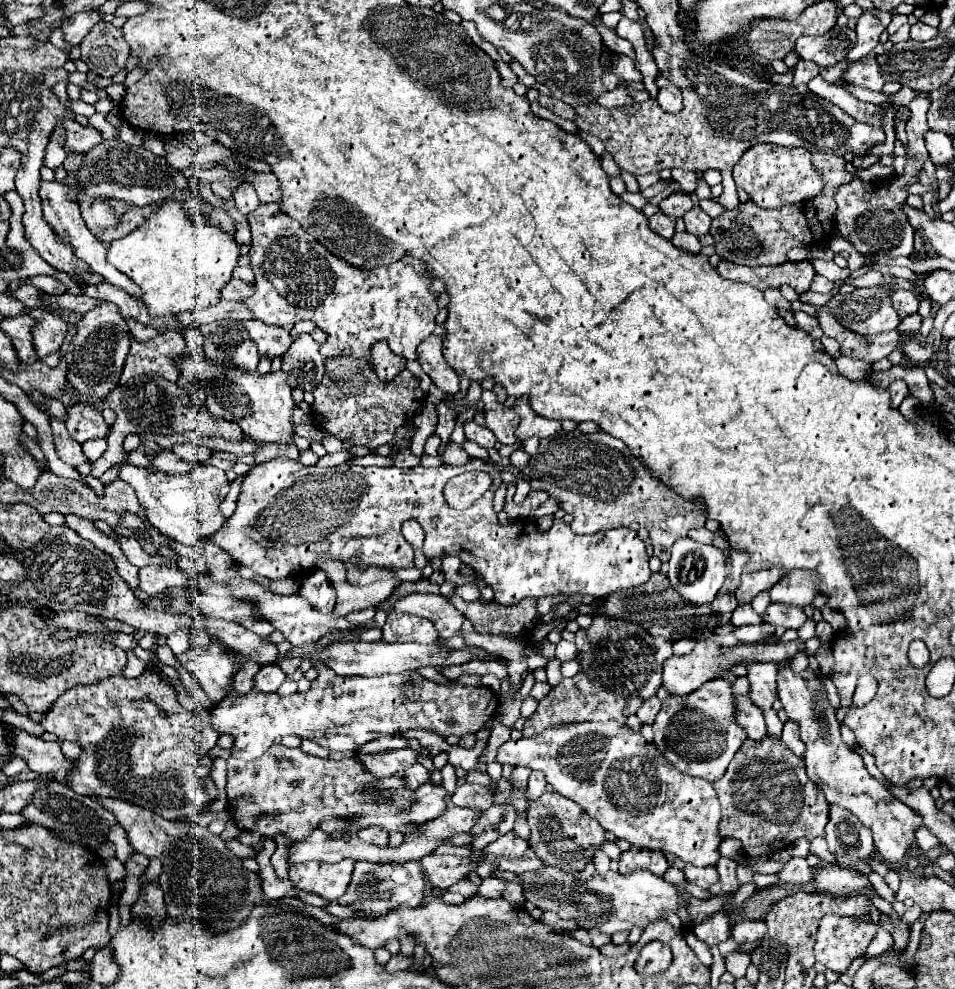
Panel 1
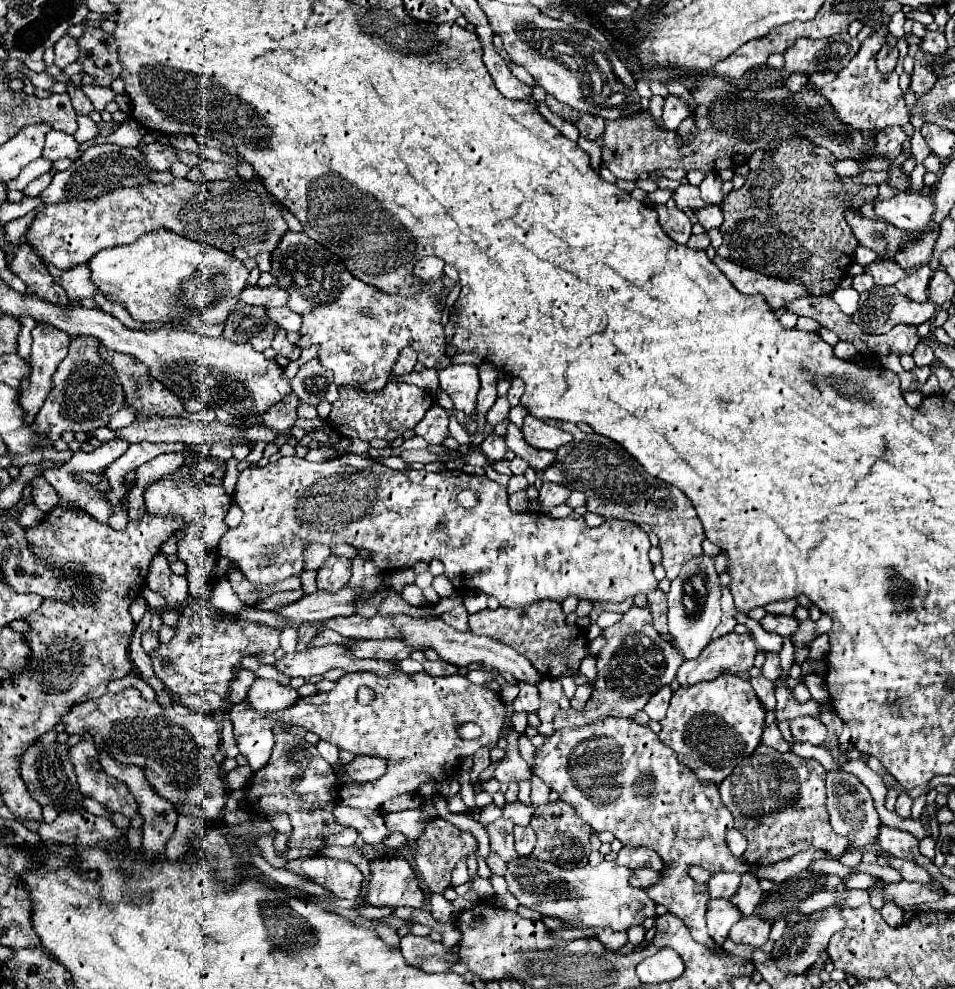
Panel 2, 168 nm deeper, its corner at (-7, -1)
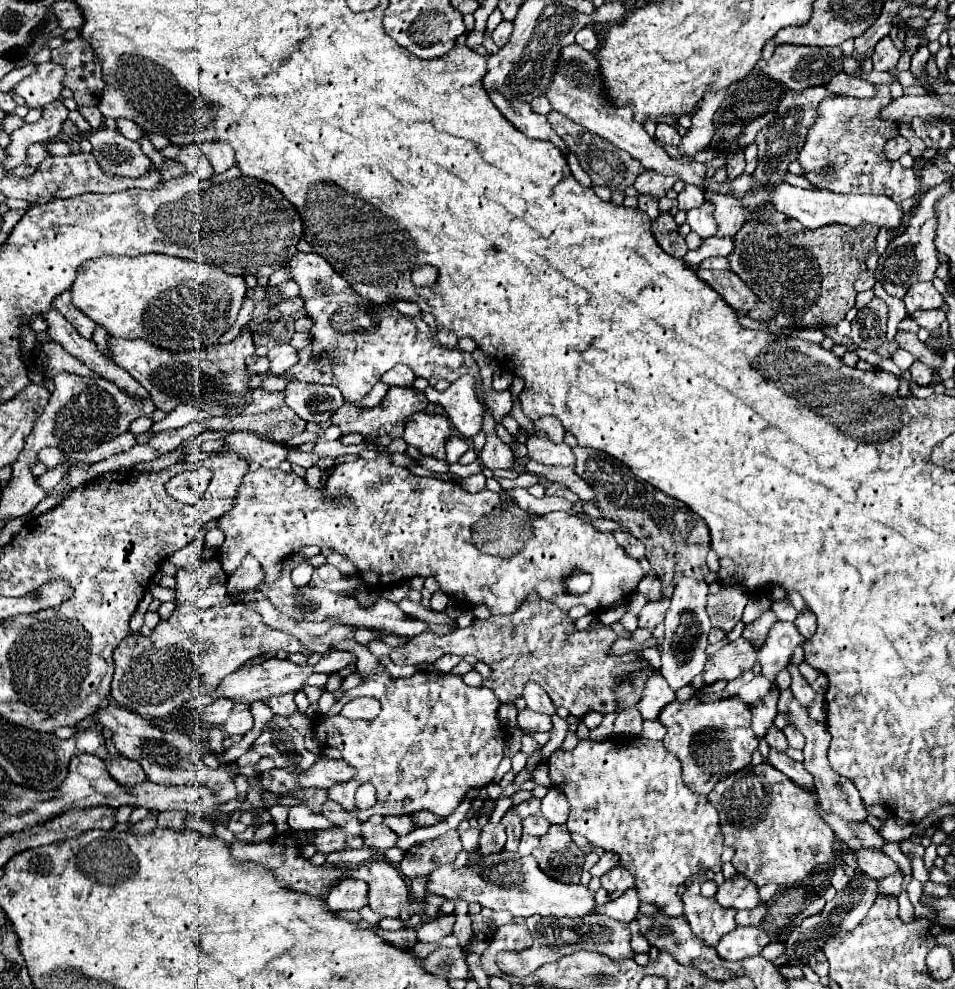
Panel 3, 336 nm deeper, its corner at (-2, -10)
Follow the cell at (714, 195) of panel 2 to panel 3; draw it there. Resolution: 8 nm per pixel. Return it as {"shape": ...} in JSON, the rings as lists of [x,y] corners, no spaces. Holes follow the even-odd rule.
{"shape":[[[705,192],[705,198],[715,204],[713,216],[719,226],[717,236],[721,236],[721,238],[735,236],[737,230],[741,230],[741,226],[749,220],[749,212],[737,198],[729,198],[729,196],[713,194],[713,192]]]}

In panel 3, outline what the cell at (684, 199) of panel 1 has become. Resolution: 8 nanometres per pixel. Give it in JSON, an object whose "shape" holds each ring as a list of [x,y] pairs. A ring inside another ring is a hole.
{"shape":[[[685,186],[679,196],[677,196],[677,202],[679,202],[679,210],[691,210],[691,208],[697,208],[701,206],[705,200],[705,194],[703,190],[697,190],[695,186]]]}

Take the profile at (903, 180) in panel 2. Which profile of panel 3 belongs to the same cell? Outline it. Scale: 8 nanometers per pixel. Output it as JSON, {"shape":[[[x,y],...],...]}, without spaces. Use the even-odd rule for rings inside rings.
{"shape":[[[877,86],[877,96],[871,100],[835,96],[821,102],[817,110],[817,120],[809,128],[805,146],[797,154],[797,162],[803,168],[803,178],[807,178],[815,188],[821,188],[821,190],[843,192],[843,194],[883,194],[897,204],[917,194],[915,172],[909,168],[903,168],[899,162],[891,162],[889,158],[885,158],[885,152],[883,152],[885,142],[897,136],[897,124],[879,118],[879,110],[891,102],[889,90],[891,90],[889,86]]]}

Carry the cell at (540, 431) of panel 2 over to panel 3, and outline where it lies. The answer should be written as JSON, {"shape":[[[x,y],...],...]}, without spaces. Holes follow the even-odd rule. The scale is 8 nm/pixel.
{"shape":[[[543,432],[529,436],[527,448],[529,448],[529,456],[535,462],[545,464],[545,466],[569,466],[575,462],[575,454],[571,452],[571,448],[565,442],[555,444]]]}

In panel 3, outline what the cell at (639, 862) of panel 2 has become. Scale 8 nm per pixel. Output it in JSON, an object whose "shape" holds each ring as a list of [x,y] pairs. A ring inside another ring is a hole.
{"shape":[[[615,866],[613,870],[609,870],[607,874],[601,876],[601,886],[603,886],[603,890],[607,890],[607,896],[611,900],[615,900],[625,890],[635,886],[635,876],[631,872],[627,872],[623,866]]]}

